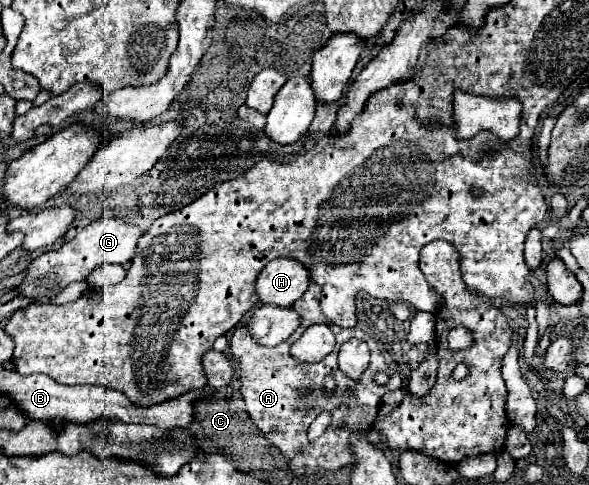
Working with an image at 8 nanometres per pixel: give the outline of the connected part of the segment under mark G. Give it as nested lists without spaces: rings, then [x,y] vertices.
[[[97,219],[91,225],[87,225],[83,231],[79,231],[71,241],[67,241],[57,251],[45,251],[41,257],[37,257],[29,265],[27,279],[19,285],[21,293],[25,297],[37,299],[37,303],[51,303],[51,299],[57,297],[59,291],[63,291],[69,283],[85,281],[85,277],[101,263],[129,263],[137,253],[137,241],[143,237],[143,231],[139,227],[127,225],[119,219]]]

